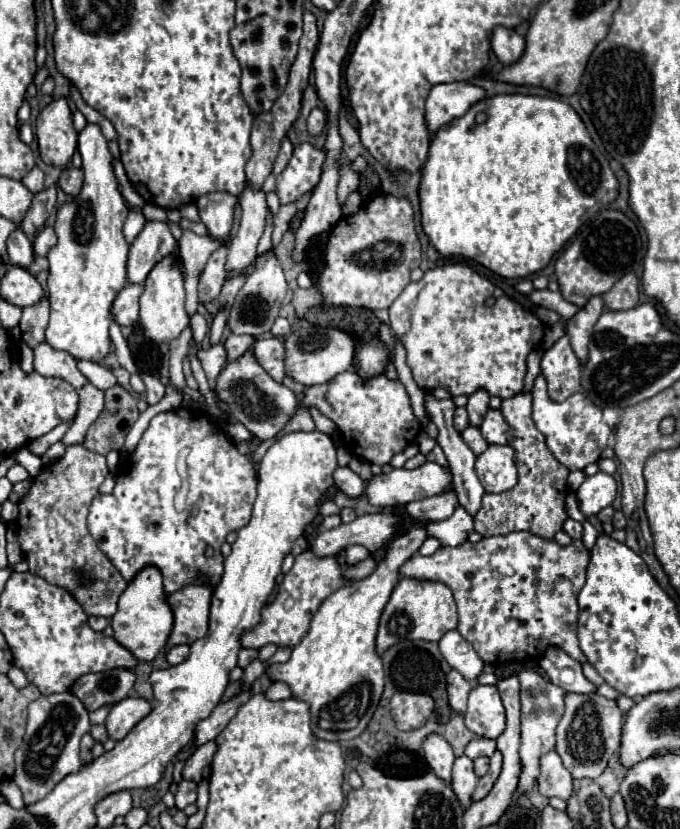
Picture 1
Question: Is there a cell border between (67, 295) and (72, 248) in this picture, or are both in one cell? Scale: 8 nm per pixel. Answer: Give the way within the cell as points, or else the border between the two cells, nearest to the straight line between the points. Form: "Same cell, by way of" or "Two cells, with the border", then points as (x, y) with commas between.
Same cell, by way of (71, 294)

